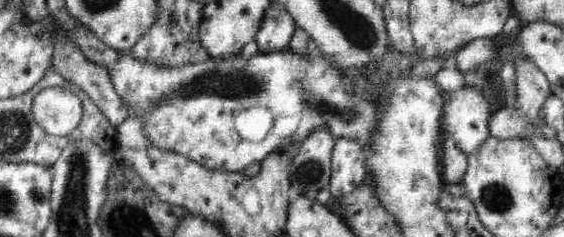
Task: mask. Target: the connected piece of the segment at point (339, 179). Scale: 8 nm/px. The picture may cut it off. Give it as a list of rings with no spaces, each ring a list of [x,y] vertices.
[[[337,138],[335,140],[331,159],[332,173],[328,187],[332,196],[342,198],[346,195],[350,195],[352,191],[365,183],[366,175],[368,175],[364,162],[366,156],[367,154],[360,143],[350,138]]]

